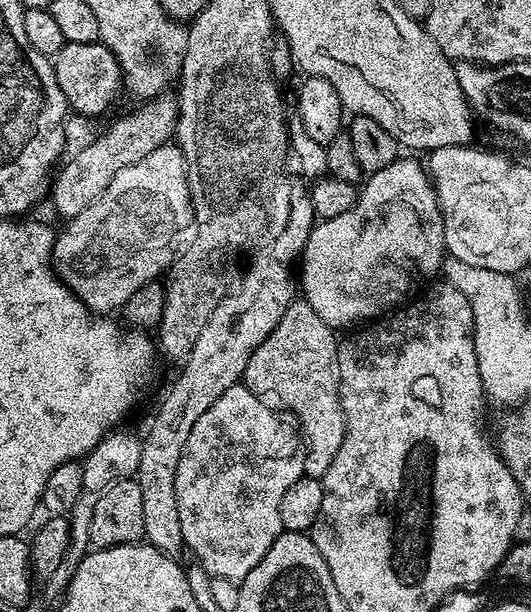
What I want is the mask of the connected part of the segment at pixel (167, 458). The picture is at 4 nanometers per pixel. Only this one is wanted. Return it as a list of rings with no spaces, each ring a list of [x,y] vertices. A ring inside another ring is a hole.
[[[287,221],[286,226],[274,237],[271,243],[260,250],[265,250],[265,252],[258,253],[249,262],[248,269],[241,276],[233,278],[228,293],[220,301],[218,299],[215,301],[212,317],[205,322],[200,333],[196,335],[196,340],[183,361],[182,367],[184,369],[181,370],[180,377],[173,382],[172,389],[165,394],[164,401],[161,402],[160,409],[156,412],[156,418],[150,426],[149,435],[144,436],[141,441],[141,456],[135,477],[142,490],[145,541],[153,548],[166,553],[167,556],[179,557],[178,554],[183,553],[185,549],[182,524],[178,517],[176,488],[178,463],[181,462],[182,450],[185,449],[186,441],[190,438],[190,432],[193,430],[195,422],[202,418],[202,414],[206,414],[206,410],[210,406],[214,406],[214,402],[218,402],[218,398],[222,398],[226,389],[244,380],[244,371],[250,362],[252,352],[275,330],[282,314],[286,314],[286,310],[292,305],[293,300],[297,299],[298,280],[294,275],[292,260],[299,261],[301,259],[313,227],[313,224],[291,224]]]

